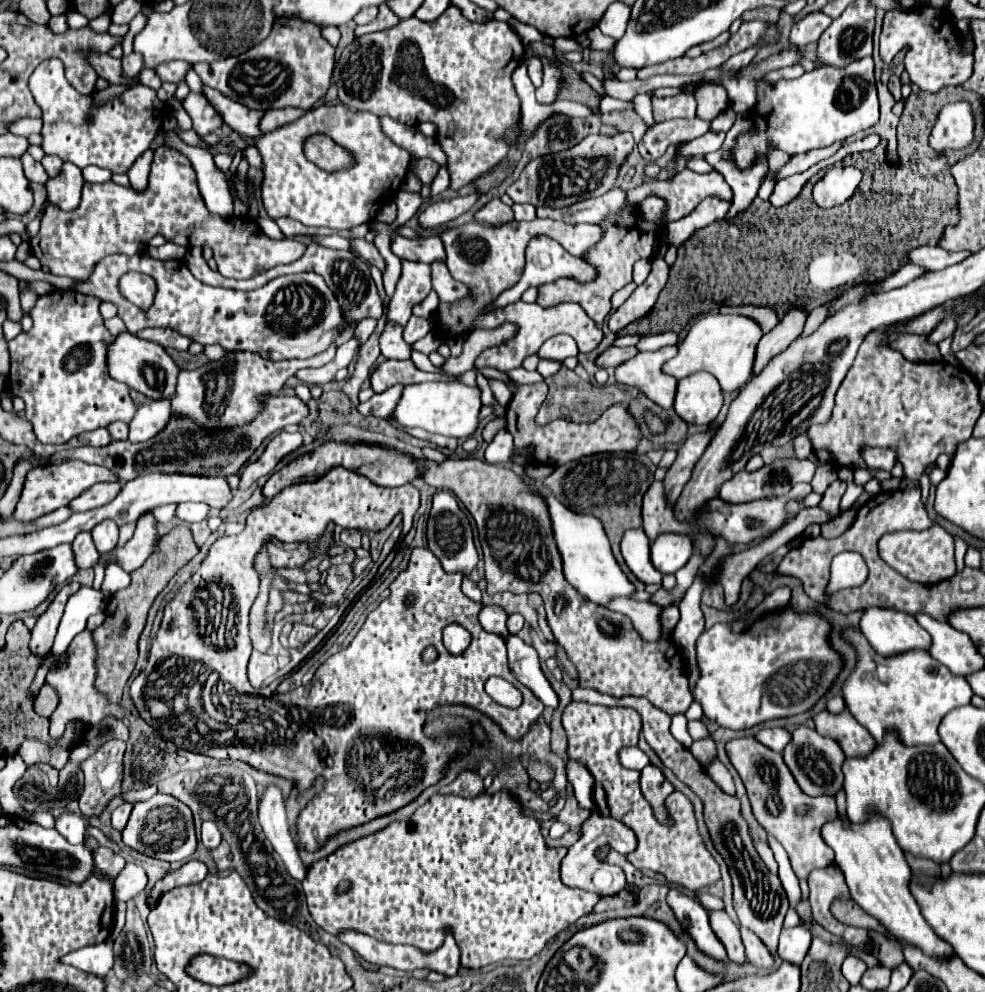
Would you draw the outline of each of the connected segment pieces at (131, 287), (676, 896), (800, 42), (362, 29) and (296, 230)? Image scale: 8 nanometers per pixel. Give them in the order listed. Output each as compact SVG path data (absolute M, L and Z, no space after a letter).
M129 272L121 278L119 290L121 294L135 294L135 302L139 306L151 306L155 298L155 280L137 272Z
M671 888L667 894L667 904L673 908L681 926L693 936L699 950L703 950L705 954L719 958L719 960L727 958L725 946L719 942L719 938L715 936L715 932L709 926L707 910L693 896L687 896L679 888Z
M811 12L807 14L801 22L793 24L791 34L789 34L789 42L793 46L807 46L807 44L817 44L819 36L823 34L823 30L831 24L833 20L823 14L823 12Z
M381 4L381 6L379 6L379 16L377 16L373 22L355 28L355 38L365 36L365 34L371 34L371 32L387 30L387 28L391 28L391 26L395 26L395 24L399 24L399 18L387 8L387 4Z
M279 218L277 224L287 238L289 236L291 238L295 238L295 236L329 236L326 227L307 228L307 226L301 226L301 222L289 220L289 218Z

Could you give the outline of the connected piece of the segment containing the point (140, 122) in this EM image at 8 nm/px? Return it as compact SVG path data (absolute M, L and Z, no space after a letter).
M55 58L45 60L35 68L29 80L29 90L43 110L41 146L45 154L55 154L77 168L95 164L113 174L127 174L135 160L149 150L151 140L163 128L161 124L169 114L167 104L157 98L157 92L143 84L125 90L105 104L92 104L91 94L80 94L67 82L63 76L63 64Z

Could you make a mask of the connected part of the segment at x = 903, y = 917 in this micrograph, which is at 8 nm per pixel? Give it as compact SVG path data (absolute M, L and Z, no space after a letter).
M877 814L877 818L869 818L869 822L845 824L845 818L837 816L833 822L827 822L821 828L821 836L825 844L829 844L835 852L835 864L845 876L851 898L869 916L877 918L897 938L919 946L929 956L947 958L953 954L953 948L941 940L925 922L919 904L909 892L911 868L903 856L903 850L897 846L897 840L891 834L889 820Z

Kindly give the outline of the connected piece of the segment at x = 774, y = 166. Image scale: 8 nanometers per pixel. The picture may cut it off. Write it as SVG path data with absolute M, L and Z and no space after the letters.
M771 148L767 160L769 172L777 172L789 160L789 156L785 152L781 152L781 150Z

